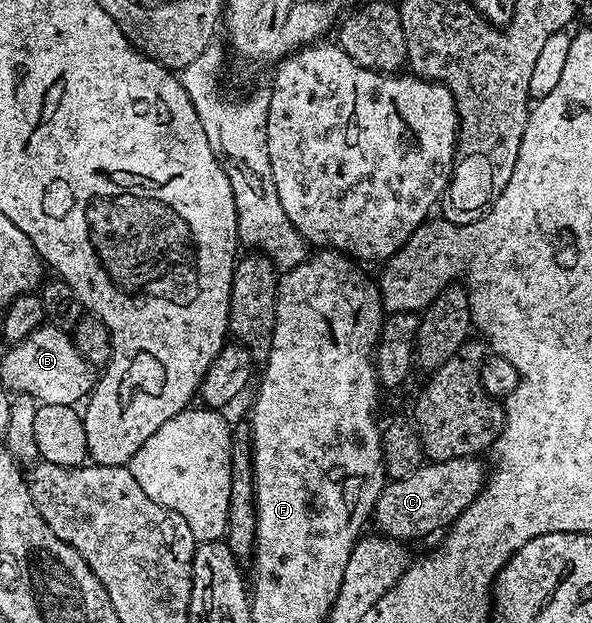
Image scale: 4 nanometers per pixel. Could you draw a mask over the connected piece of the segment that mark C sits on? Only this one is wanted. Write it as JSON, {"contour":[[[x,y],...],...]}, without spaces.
{"contour":[[[478,457],[458,458],[457,460],[441,460],[440,462],[428,461],[426,464],[419,466],[417,472],[413,472],[404,478],[396,478],[388,481],[379,494],[379,499],[375,502],[373,511],[373,522],[376,522],[378,533],[389,537],[397,538],[400,542],[410,543],[410,538],[423,538],[426,534],[431,534],[434,530],[442,531],[450,527],[451,523],[456,522],[473,504],[473,500],[483,489],[485,481],[485,469],[479,463]]]}

